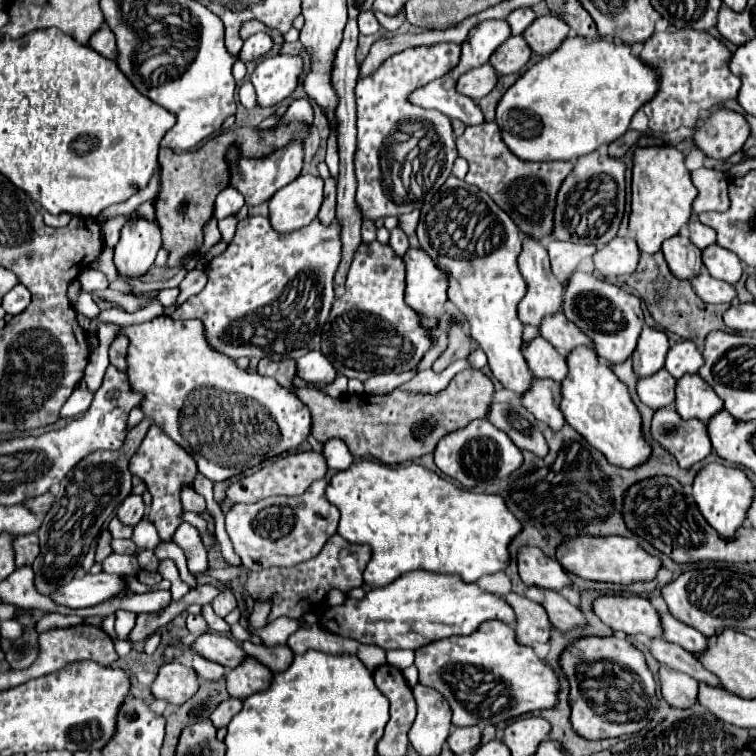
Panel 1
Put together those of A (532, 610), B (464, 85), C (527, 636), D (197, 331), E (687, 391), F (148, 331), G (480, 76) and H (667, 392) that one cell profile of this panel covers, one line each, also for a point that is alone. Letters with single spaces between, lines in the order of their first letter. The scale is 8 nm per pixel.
A C
B G
D F
E
H

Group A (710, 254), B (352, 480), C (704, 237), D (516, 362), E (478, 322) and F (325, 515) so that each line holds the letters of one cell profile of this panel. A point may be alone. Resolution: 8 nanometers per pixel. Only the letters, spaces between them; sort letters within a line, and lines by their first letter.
A
B
C
D E
F

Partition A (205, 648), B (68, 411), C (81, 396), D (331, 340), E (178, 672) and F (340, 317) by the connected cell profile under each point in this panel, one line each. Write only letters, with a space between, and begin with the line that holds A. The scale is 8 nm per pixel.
A
B C
D F
E

